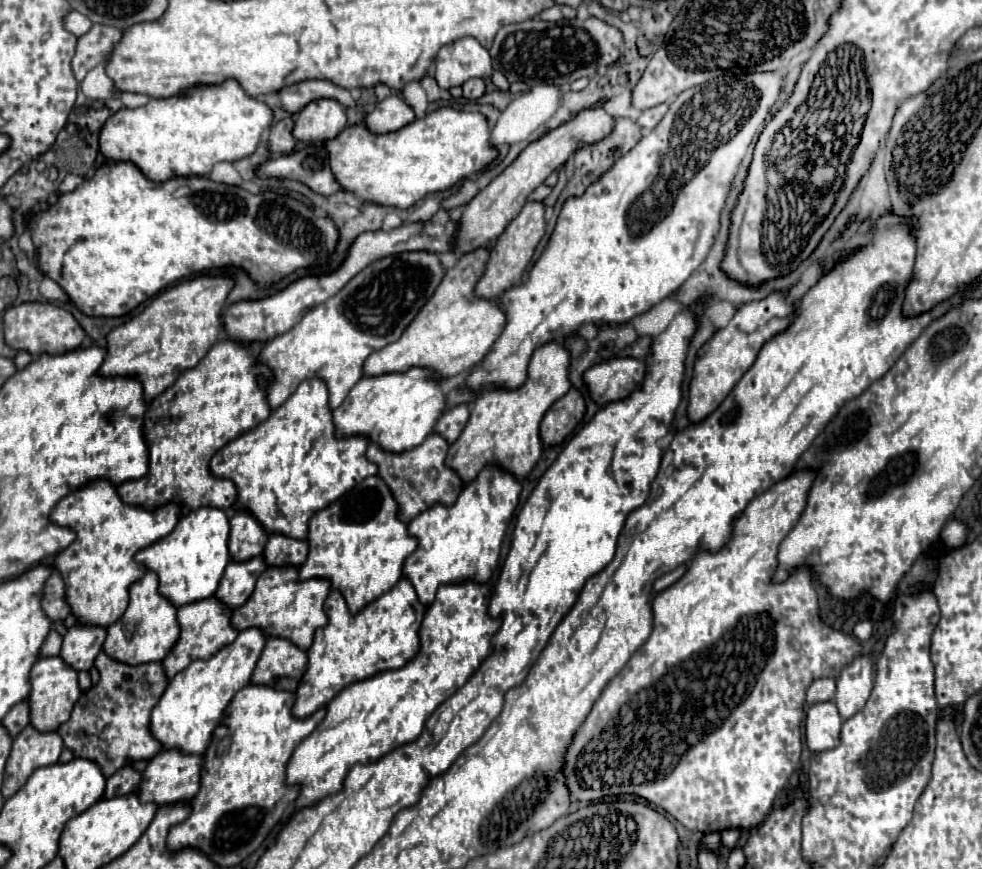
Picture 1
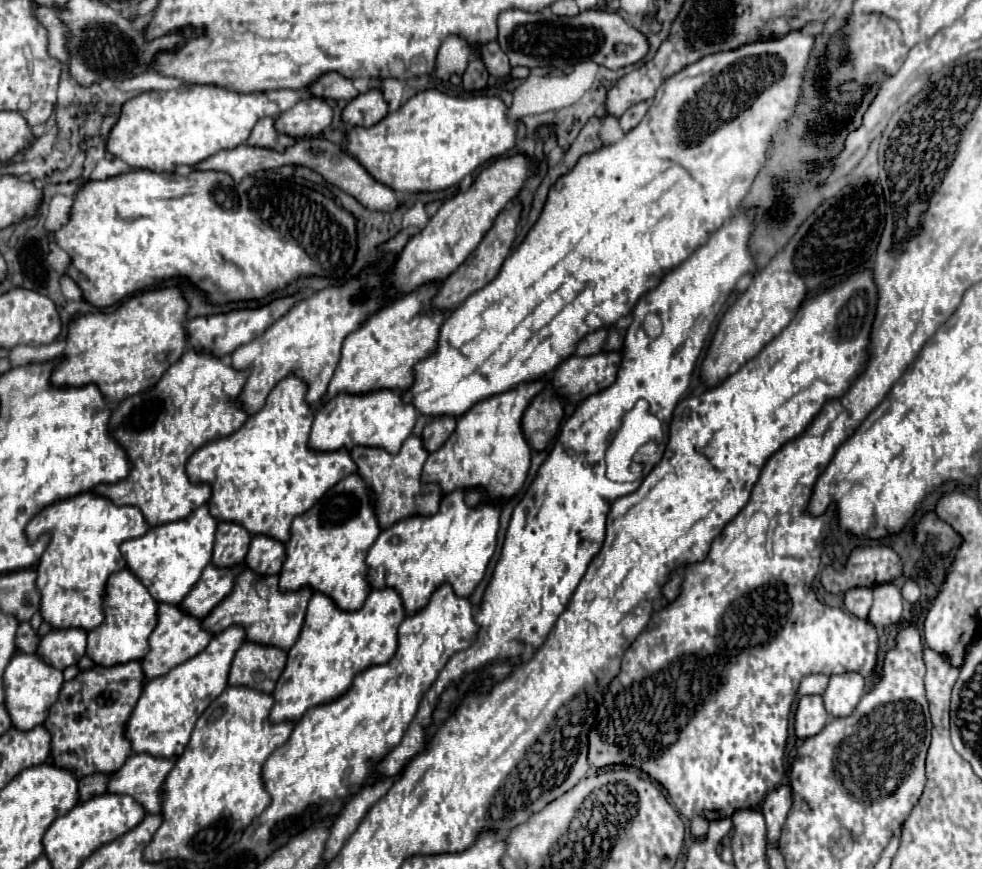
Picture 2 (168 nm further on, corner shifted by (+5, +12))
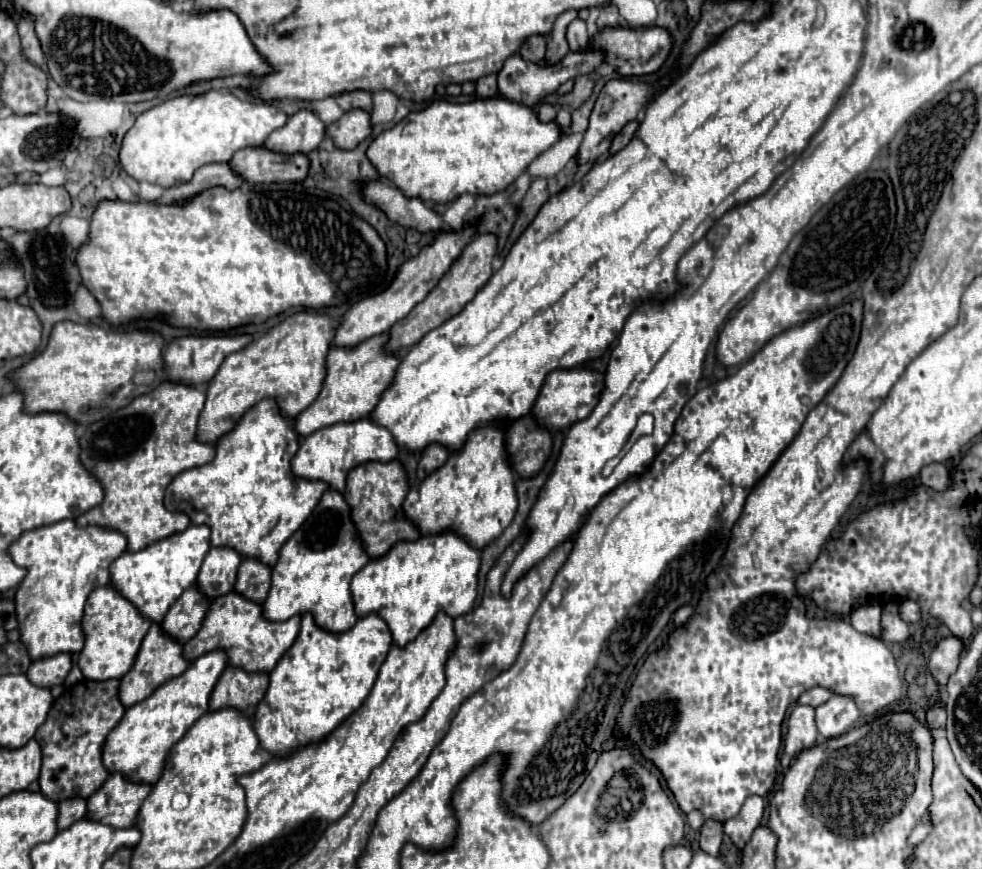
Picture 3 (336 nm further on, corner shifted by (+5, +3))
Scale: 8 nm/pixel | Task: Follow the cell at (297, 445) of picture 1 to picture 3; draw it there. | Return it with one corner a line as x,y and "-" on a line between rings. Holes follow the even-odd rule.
266,397
258,405
254,405
242,417
242,421
216,443
218,451
210,463
186,469
180,475
176,475
176,479
166,489
164,503
170,511
186,511
192,523
206,523
210,531
214,531
212,543
216,547
228,545
236,549
242,557
256,557
262,563
274,567
278,561
280,547
310,517
320,497
328,489
328,483
302,479
292,473
290,461
298,451
300,435
294,427
294,419
282,415
274,397

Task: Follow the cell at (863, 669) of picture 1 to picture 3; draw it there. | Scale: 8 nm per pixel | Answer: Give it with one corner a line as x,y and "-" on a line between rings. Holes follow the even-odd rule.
834,693
824,705
816,707
816,725
824,739
840,737
854,727
860,719
860,711
852,697

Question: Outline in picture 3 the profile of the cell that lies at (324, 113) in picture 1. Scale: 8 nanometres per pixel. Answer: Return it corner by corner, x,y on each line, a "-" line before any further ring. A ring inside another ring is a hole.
300,109
288,123
276,129
264,143
266,149
278,153
310,153
326,137
326,125
308,109

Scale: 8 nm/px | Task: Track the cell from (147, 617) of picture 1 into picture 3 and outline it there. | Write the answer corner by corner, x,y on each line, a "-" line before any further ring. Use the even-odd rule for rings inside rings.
104,585
96,587
90,593
90,599
86,603
86,619
82,625
86,627
86,643
78,655
78,667
82,669
86,679
106,681
122,679
132,669
150,621
112,585

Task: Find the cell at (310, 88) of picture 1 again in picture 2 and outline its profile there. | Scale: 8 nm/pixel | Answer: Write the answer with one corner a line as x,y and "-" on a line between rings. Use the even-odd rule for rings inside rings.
328,72
312,84
312,94
324,100
352,100
358,96
358,90
354,88
352,80
336,72

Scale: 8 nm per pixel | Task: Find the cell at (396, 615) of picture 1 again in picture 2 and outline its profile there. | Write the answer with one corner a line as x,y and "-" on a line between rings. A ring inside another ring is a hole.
392,588
372,590
364,606
356,612
344,612
326,594
314,592
308,602
304,628
290,648
286,670
272,692
274,710
270,710
270,718
274,718
274,722
290,718
290,722
296,724
308,708
340,698
362,670
386,664
396,652
398,626
404,618
402,600

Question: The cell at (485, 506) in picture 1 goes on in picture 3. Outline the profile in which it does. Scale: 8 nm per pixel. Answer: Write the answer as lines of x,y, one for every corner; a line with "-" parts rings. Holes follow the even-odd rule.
440,531
418,541
398,541
384,557
368,561
352,577
352,595
358,617
376,611
390,627
394,643
404,647
438,611
460,617
474,607
482,551
454,531

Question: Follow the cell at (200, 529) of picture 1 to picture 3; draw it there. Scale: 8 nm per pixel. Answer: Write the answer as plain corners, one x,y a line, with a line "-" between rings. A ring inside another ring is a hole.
190,525
186,531
170,535
162,541
148,545
142,551
124,551
112,565
112,587
118,587
126,599
134,599
142,615
150,621
160,623
172,603
192,585
196,585
198,571
206,553
210,551
210,529
206,525

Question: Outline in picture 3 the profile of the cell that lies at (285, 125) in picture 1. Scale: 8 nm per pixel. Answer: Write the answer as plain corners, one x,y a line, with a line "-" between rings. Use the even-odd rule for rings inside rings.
244,147
234,153
230,165
248,183
280,183
302,181
310,161
304,153
284,155
266,147

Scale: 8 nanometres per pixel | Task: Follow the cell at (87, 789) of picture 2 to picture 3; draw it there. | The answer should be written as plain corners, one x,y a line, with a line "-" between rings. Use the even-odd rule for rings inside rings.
70,797
66,801
62,801
60,805
60,815
58,815
58,829
66,829
72,823
76,823
78,819
84,819
88,809
86,809
86,799
82,797

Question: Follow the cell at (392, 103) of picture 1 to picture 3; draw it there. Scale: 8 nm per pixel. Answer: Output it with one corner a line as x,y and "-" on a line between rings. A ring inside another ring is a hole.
350,109
338,121
328,125
326,133
332,137
336,147
354,149
358,143
372,135
370,113
364,109

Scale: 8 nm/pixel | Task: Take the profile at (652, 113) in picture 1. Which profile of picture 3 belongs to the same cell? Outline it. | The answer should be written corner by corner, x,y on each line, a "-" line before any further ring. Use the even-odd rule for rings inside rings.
630,121
630,123
626,123
626,127
614,137
614,141
612,141
612,147
610,147
610,153
616,153
616,151
620,151
622,147
626,147
628,143
630,143
630,139
634,137
634,133
636,133
636,129
638,129
638,121

